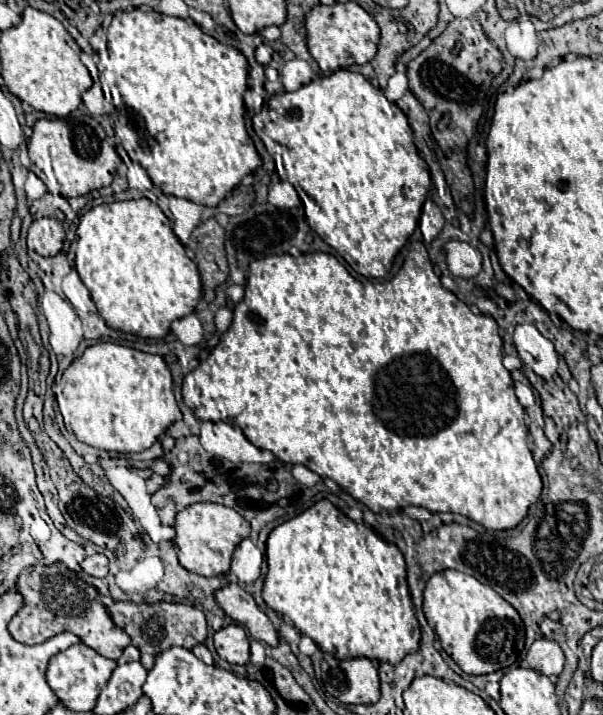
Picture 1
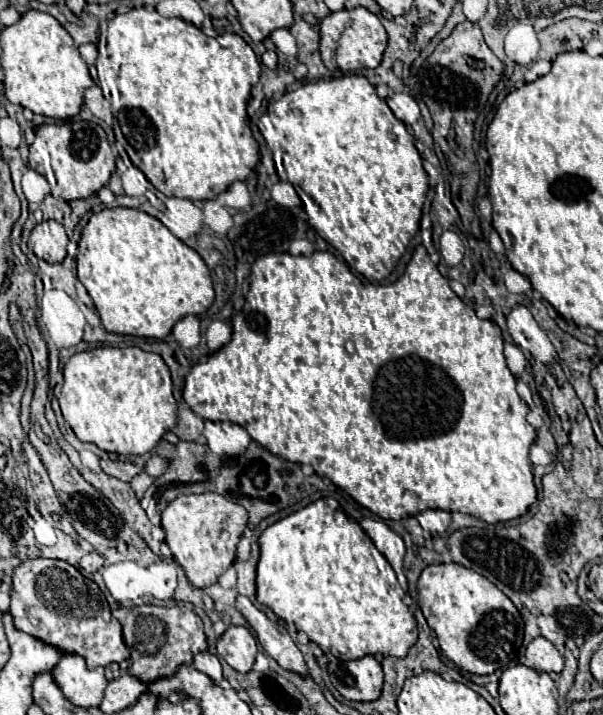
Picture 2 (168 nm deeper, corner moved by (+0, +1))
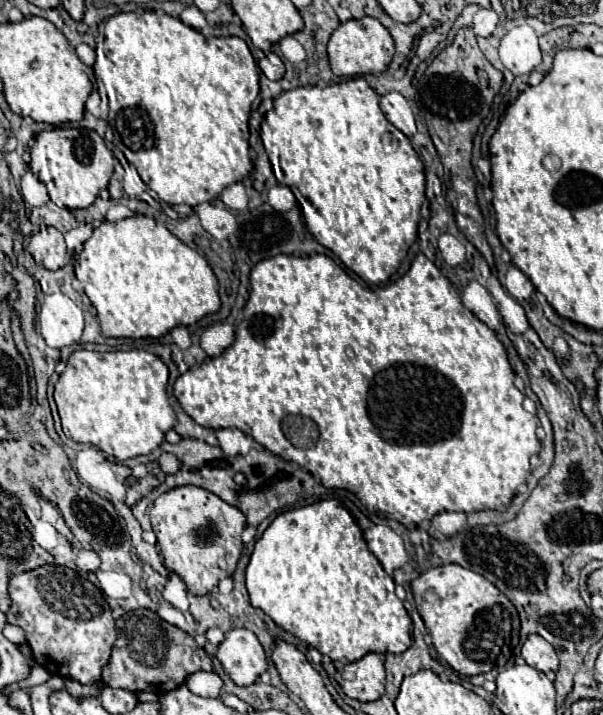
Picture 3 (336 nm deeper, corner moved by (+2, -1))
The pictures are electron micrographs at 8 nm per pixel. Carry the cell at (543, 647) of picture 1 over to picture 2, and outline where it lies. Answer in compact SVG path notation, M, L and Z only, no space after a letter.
M537 637L527 645L525 651L525 665L535 669L535 671L547 671L547 673L561 673L563 669L563 657L561 653L555 649L555 645L551 641L547 641L545 637Z

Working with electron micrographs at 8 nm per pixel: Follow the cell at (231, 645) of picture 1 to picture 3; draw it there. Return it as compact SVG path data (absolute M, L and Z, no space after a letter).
M249 629L227 631L217 649L217 659L221 661L229 679L239 687L253 685L259 675L267 671L267 655L257 635Z

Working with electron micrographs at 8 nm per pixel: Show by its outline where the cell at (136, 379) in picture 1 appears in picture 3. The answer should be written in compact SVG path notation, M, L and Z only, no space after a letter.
M79 349L71 353L67 367L55 385L55 403L61 415L63 429L69 431L73 441L95 445L103 453L113 455L121 461L139 455L149 455L165 441L165 433L177 423L167 399L167 377L169 369L165 367L165 363L157 355L147 351L132 349L99 353Z

